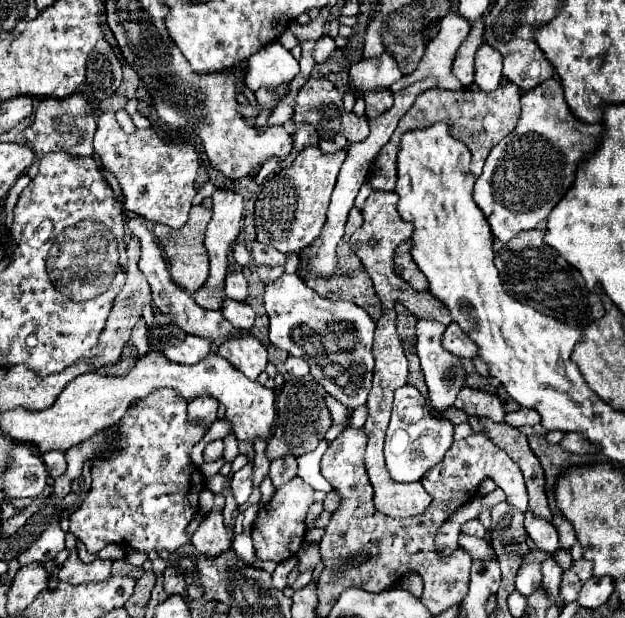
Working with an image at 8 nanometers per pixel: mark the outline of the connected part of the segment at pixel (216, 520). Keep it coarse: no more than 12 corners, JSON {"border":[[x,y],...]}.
{"border":[[210,514],[190,542],[206,558],[232,546],[222,514]]}

